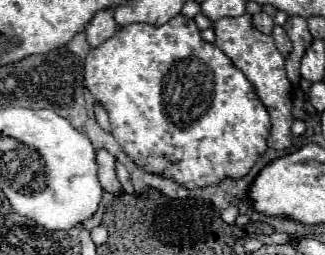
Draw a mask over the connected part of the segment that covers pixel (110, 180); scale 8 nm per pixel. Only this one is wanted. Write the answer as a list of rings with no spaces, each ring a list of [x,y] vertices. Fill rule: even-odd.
[[[105,149],[97,151],[97,165],[99,165],[99,181],[107,193],[119,193],[121,183],[115,173],[115,157]]]

